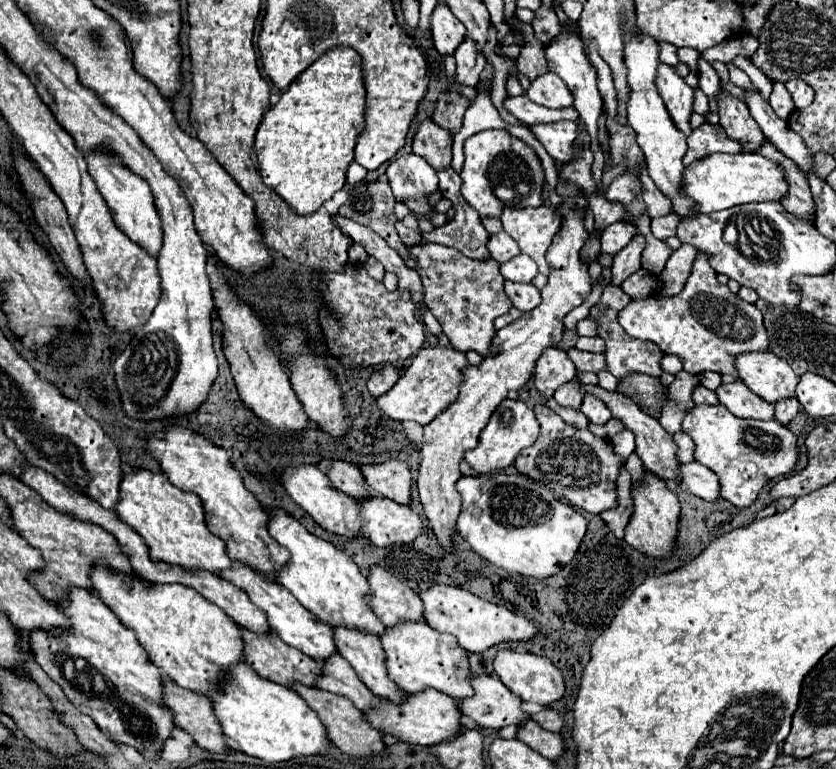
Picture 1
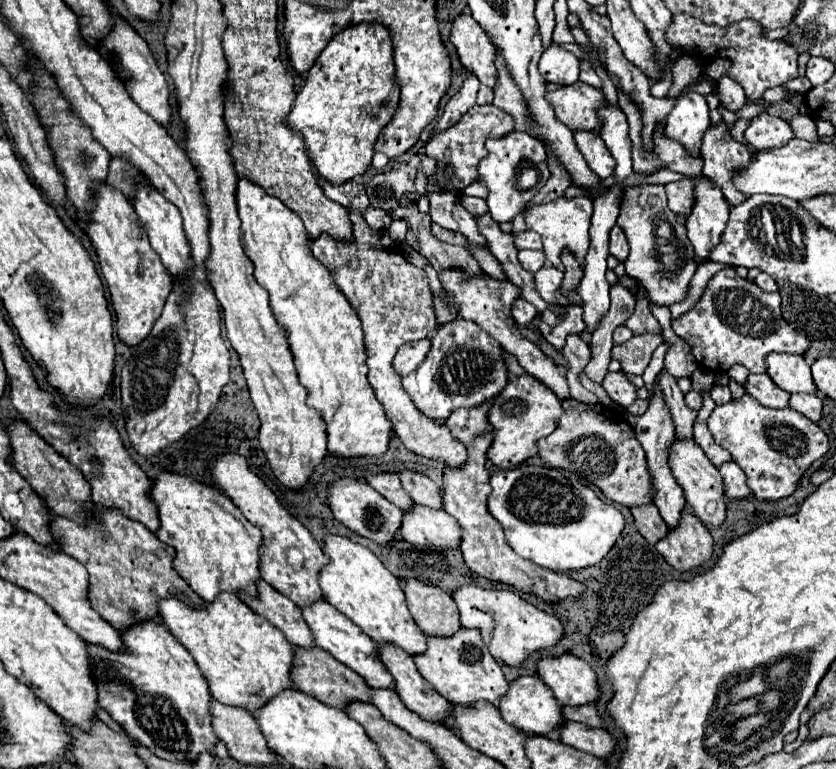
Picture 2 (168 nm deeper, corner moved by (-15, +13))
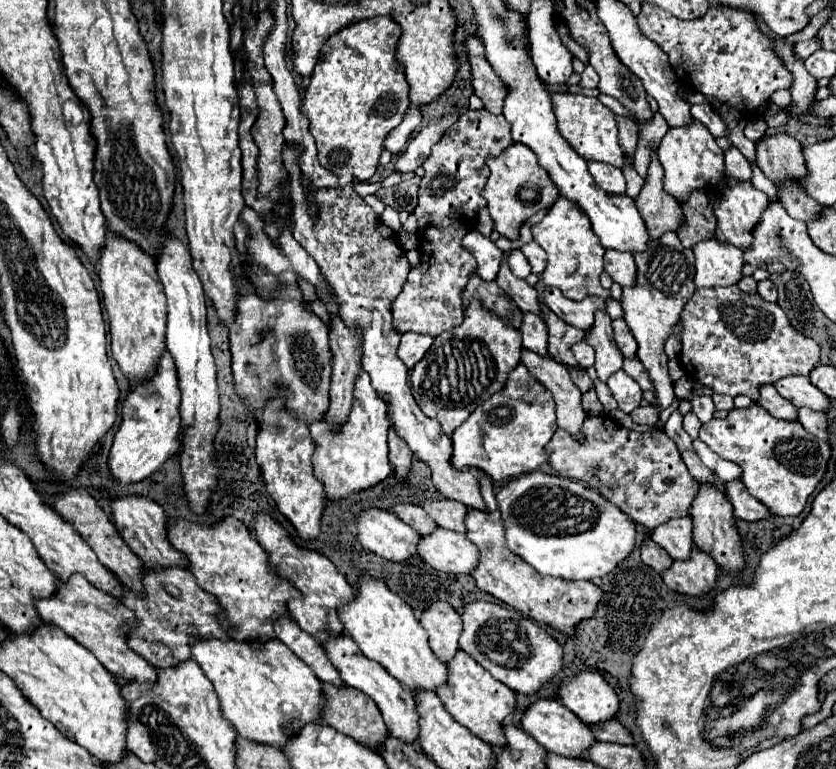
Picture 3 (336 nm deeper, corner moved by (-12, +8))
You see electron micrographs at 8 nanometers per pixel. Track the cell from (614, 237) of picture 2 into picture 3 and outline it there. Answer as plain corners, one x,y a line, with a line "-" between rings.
607,249
605,251
605,271
611,275
611,279
615,283
619,283
621,287
625,285
635,285
635,259
631,253
617,253
615,249

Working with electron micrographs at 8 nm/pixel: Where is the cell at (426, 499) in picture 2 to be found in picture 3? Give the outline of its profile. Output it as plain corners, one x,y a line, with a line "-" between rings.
425,499
421,501
421,507
439,527
465,533
465,523
463,523
467,511
465,505
449,499

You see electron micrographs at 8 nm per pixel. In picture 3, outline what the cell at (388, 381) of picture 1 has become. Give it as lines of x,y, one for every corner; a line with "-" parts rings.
405,333
401,337
401,345
399,345
399,359
405,363
407,369
413,369
423,355
429,351
429,347
433,345
433,337
429,335
419,335
419,333

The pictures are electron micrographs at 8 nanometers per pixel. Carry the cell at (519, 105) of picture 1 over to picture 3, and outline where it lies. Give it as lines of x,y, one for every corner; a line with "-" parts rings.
553,93
551,101
553,111
557,115
559,133
583,159
595,159
615,167
621,167
625,163
625,155
617,143
615,113
609,107
605,107
597,97
571,95
571,93

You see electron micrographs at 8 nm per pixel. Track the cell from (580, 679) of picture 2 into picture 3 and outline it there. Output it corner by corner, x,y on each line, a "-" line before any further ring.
579,673
559,683
559,701
585,723
601,723
615,717
619,699
613,687
597,673

